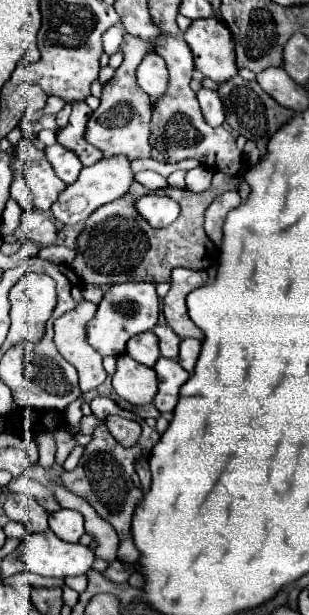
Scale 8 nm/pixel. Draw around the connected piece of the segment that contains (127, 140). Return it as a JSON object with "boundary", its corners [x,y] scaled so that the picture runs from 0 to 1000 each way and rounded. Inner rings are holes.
{"boundary":[[[408,57],[401,70],[388,76],[401,83],[401,102],[375,112],[369,125],[337,135],[337,148],[330,148],[330,167],[324,174],[298,184],[291,200],[278,203],[278,229],[291,236],[304,236],[311,242],[330,246],[330,252],[369,255],[369,252],[408,252],[421,262],[447,259],[447,255],[479,255],[485,252],[485,158],[447,141],[440,135],[440,109],[460,99],[466,86],[485,83],[485,70]]]}

